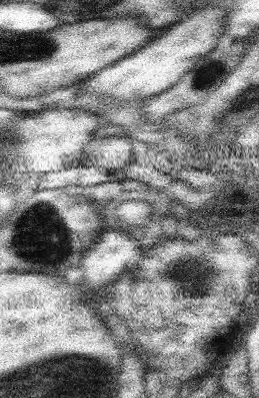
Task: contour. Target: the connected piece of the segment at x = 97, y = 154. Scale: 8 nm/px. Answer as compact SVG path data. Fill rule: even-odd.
M127 135L104 136L103 139L93 139L87 143L81 165L89 167L104 167L105 170L124 171L134 164L133 146Z

